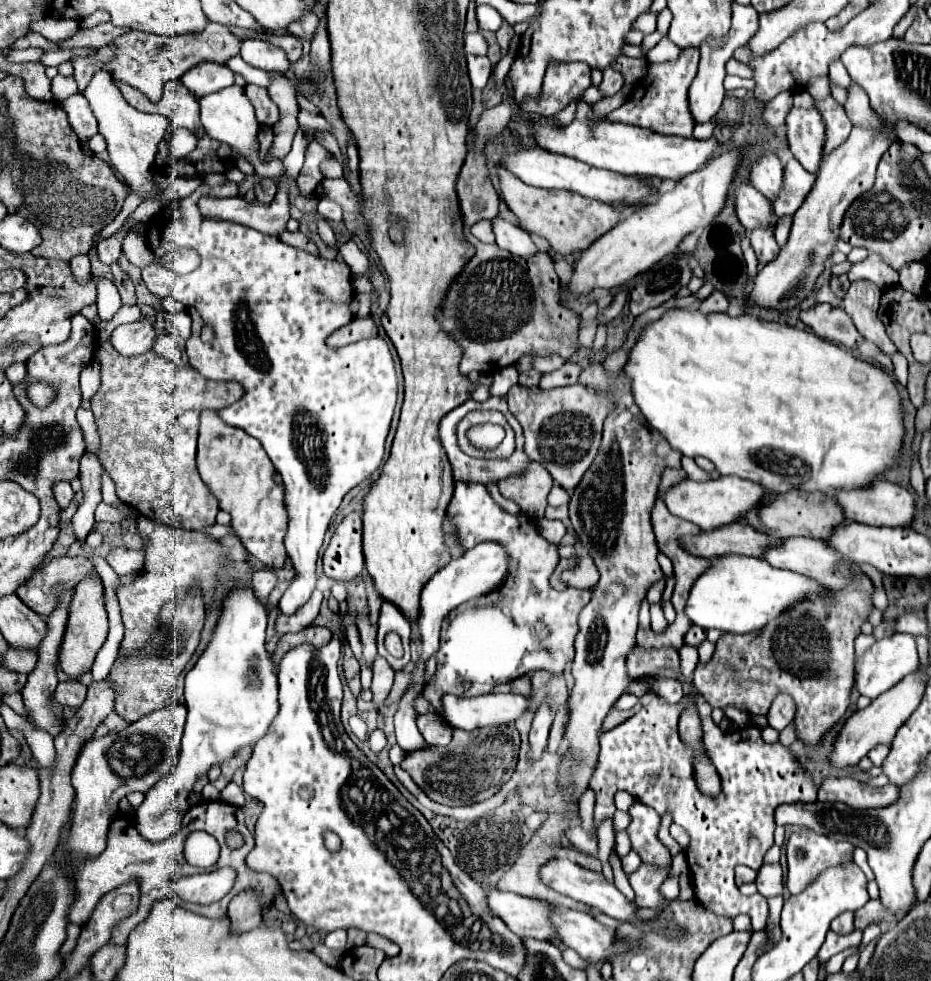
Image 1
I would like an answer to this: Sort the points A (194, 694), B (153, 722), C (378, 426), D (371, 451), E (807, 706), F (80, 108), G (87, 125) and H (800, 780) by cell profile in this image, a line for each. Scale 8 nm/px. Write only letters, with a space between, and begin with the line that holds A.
A
B
C D
E
F G
H

